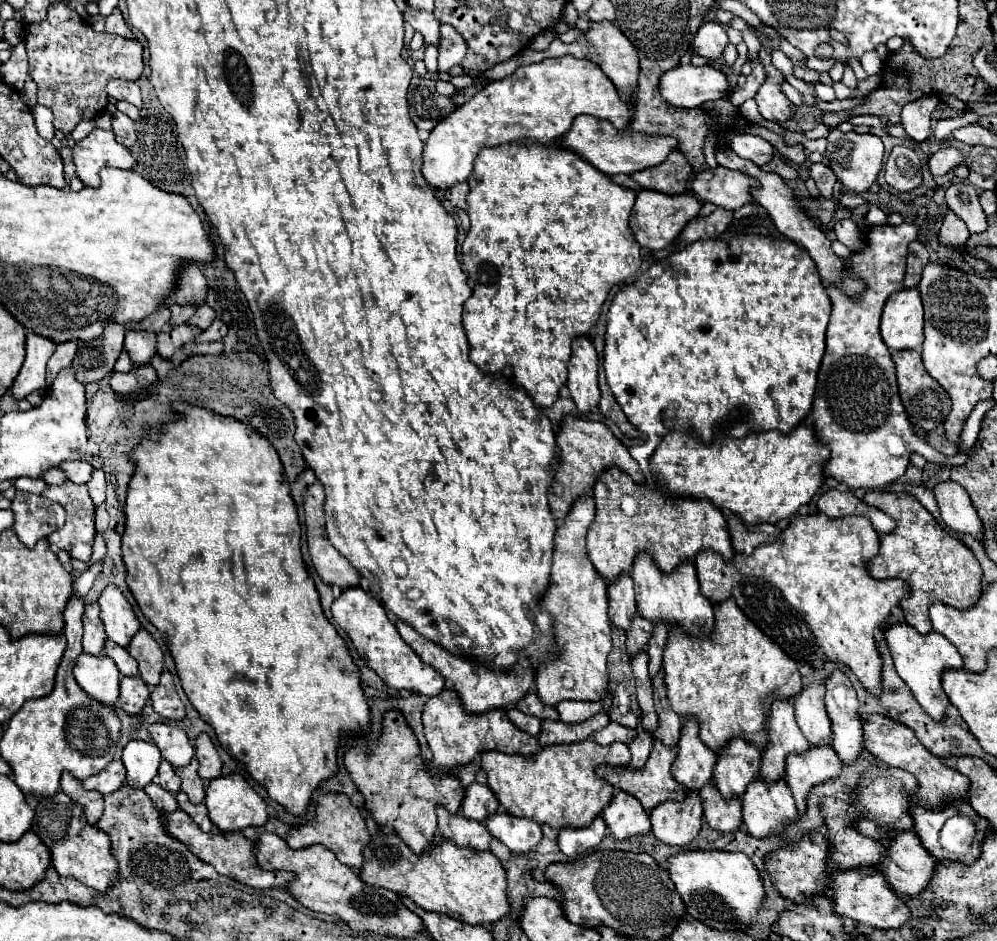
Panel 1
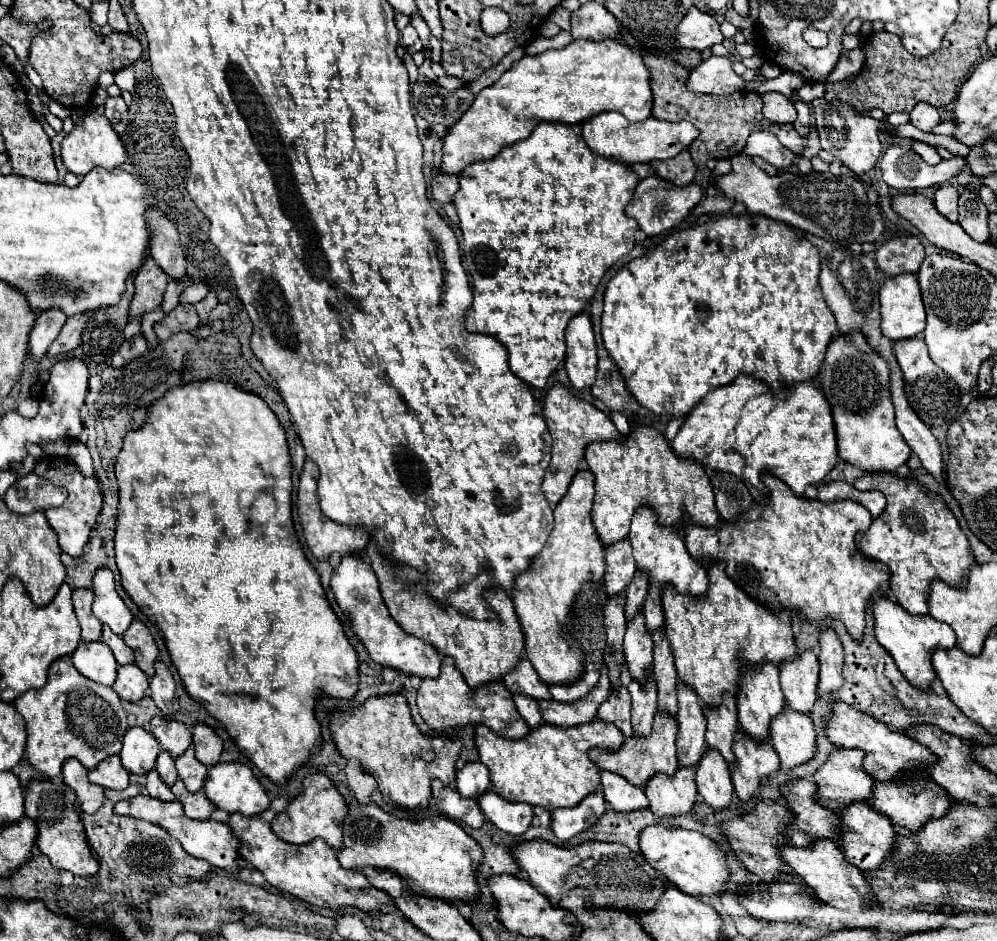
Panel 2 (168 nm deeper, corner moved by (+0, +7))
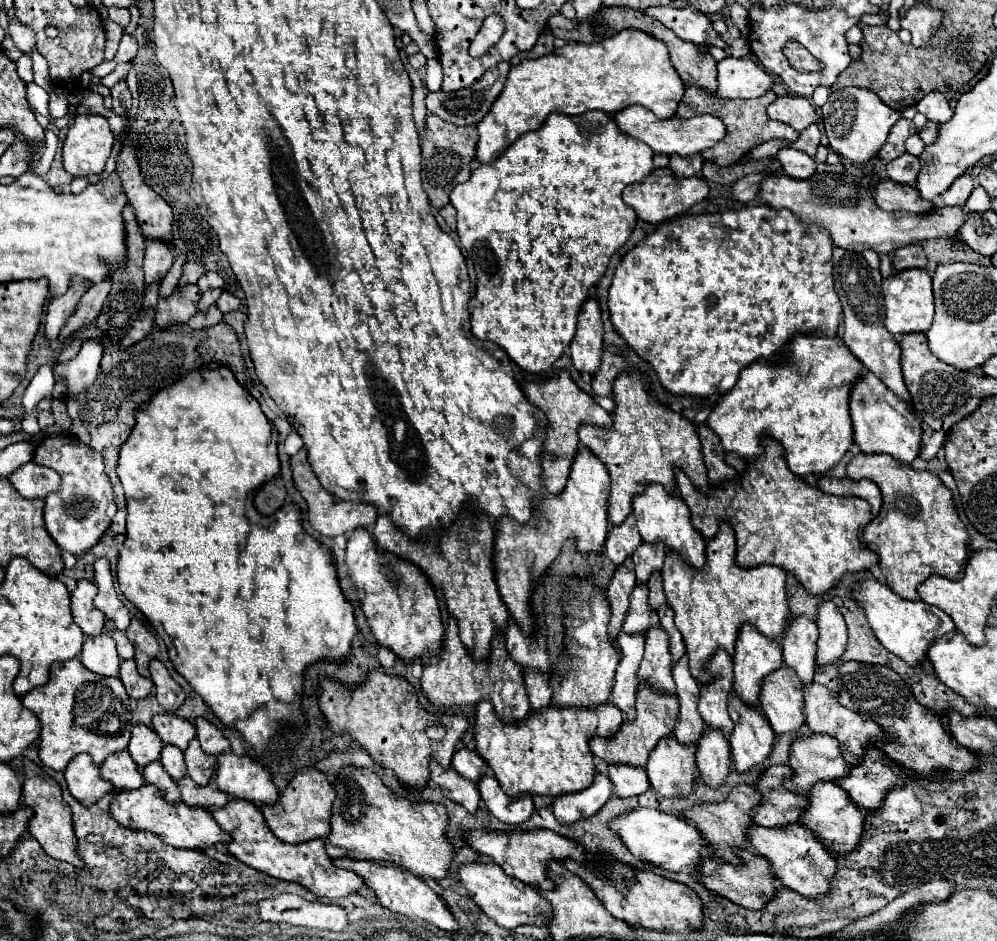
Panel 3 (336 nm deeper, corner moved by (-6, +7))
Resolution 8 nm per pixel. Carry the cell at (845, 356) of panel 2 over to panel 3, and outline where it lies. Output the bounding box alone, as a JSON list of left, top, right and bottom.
[850,370,922,464]

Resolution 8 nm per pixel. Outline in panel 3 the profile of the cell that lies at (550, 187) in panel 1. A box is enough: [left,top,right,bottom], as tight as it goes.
[450,112,654,374]

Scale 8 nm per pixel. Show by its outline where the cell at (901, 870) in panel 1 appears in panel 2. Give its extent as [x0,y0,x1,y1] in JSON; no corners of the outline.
[838,804,896,872]

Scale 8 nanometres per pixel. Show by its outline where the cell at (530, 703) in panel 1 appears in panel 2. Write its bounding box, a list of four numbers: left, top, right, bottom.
[502,658,552,700]

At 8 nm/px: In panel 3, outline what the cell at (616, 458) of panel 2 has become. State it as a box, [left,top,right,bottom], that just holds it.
[578,374,710,526]

